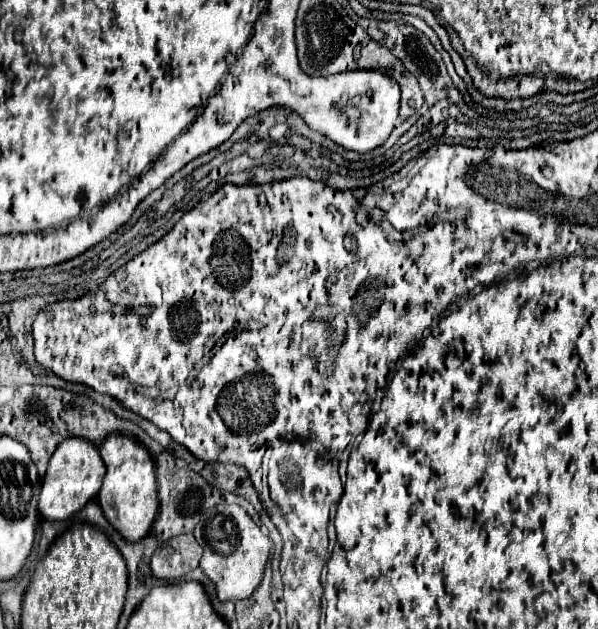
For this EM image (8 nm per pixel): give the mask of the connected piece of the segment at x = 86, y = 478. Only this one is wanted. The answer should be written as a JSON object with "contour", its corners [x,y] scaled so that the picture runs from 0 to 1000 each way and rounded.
{"contour":[[[107,696],[84,728],[80,750],[70,766],[70,789],[64,798],[64,811],[77,827],[117,824],[164,785],[174,754],[177,741],[154,703],[147,703],[144,696]]]}

